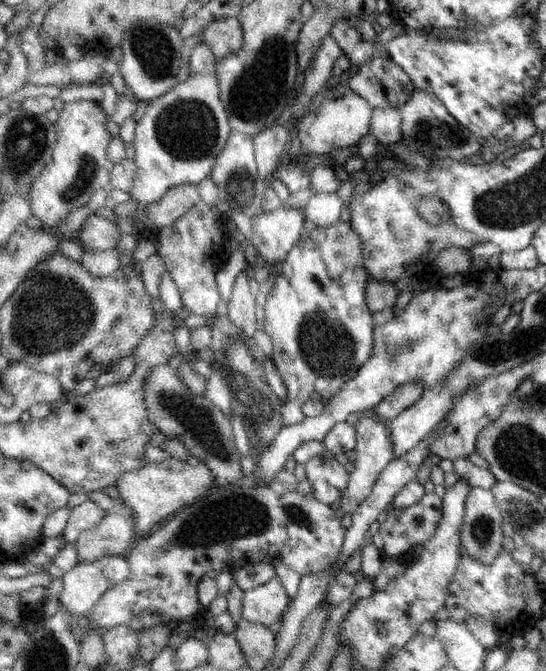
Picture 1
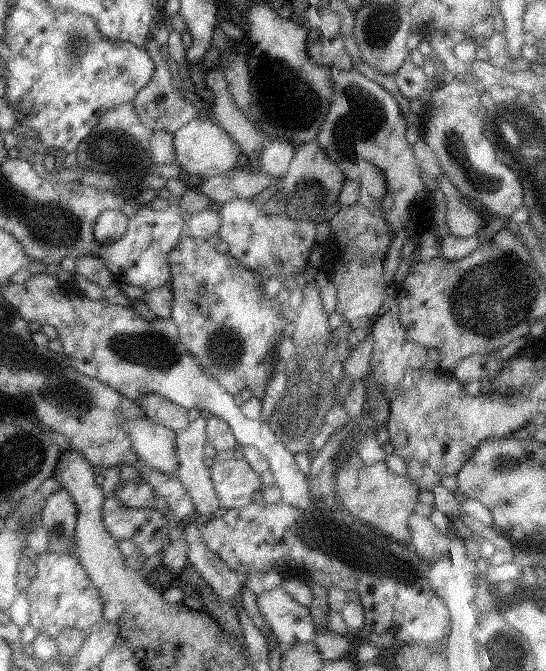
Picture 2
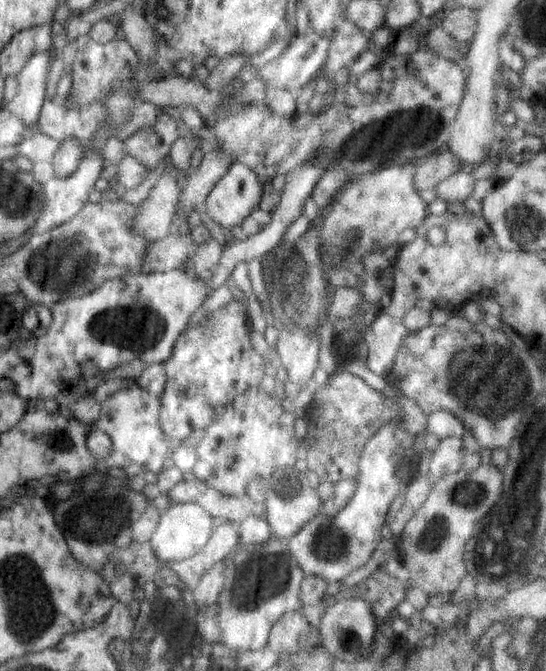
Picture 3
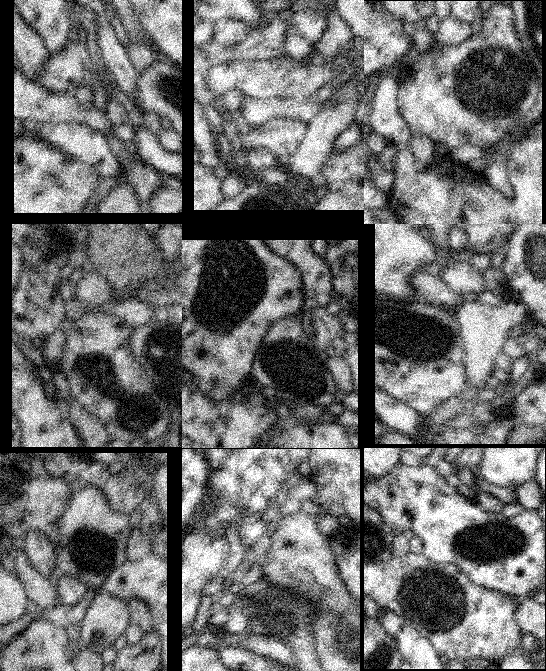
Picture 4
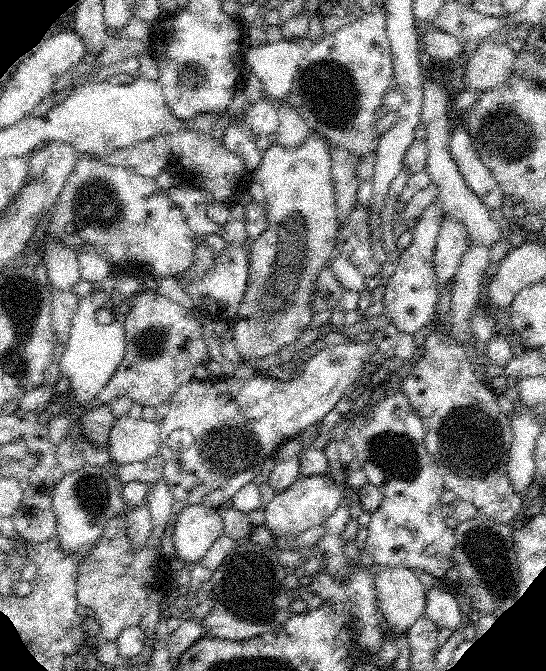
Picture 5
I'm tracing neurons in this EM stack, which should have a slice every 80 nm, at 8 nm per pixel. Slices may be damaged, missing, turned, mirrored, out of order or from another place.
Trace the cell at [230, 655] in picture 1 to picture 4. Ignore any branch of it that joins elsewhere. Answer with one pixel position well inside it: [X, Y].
[170, 203]

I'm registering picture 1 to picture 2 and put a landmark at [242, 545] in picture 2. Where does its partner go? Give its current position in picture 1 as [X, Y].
[313, 538]

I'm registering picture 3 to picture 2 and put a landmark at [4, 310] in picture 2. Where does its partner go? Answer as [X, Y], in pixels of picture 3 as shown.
[1, 353]

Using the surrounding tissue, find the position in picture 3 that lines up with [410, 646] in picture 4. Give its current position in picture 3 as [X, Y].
[40, 212]

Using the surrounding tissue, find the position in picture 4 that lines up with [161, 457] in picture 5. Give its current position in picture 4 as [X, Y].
[72, 629]

